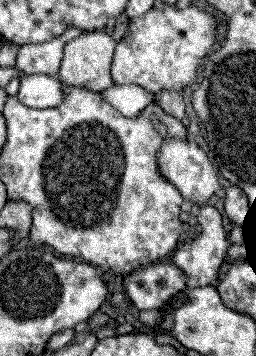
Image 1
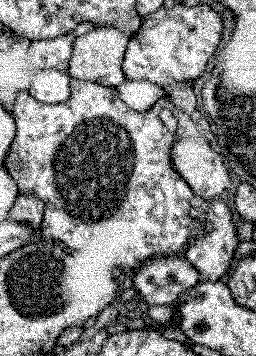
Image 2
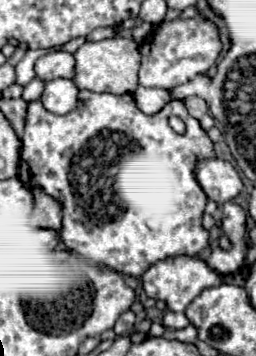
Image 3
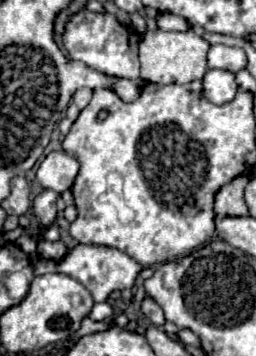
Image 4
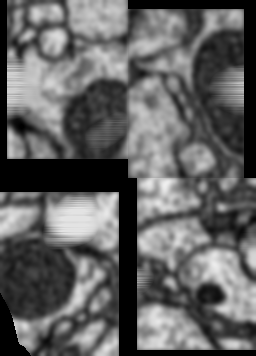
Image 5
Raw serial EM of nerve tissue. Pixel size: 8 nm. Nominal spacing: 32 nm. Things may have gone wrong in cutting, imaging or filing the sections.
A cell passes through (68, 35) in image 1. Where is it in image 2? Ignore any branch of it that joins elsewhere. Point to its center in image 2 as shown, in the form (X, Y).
(44, 54)

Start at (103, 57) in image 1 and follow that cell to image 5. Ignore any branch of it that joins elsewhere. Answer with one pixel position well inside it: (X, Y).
(97, 15)

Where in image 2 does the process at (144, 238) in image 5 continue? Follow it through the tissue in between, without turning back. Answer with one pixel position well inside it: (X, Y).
(160, 281)

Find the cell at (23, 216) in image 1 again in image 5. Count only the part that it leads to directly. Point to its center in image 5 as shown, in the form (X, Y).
(43, 153)

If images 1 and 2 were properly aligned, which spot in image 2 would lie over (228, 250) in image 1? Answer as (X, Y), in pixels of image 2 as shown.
(238, 246)

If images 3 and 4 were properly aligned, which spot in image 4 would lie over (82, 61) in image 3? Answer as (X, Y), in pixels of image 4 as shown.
(197, 53)

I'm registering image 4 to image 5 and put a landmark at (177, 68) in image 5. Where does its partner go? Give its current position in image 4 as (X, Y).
(78, 81)

